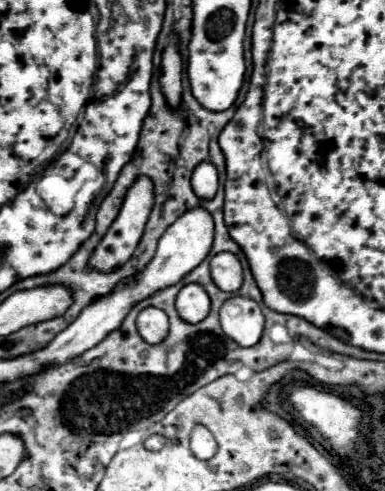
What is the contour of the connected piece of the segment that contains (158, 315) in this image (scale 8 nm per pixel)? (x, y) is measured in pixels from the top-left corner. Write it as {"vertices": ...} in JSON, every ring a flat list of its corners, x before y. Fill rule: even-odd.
{"vertices":[[153,306,141,310,137,316,137,330,147,344,151,344,151,346,161,344,169,334,167,314,159,308,153,308]]}

